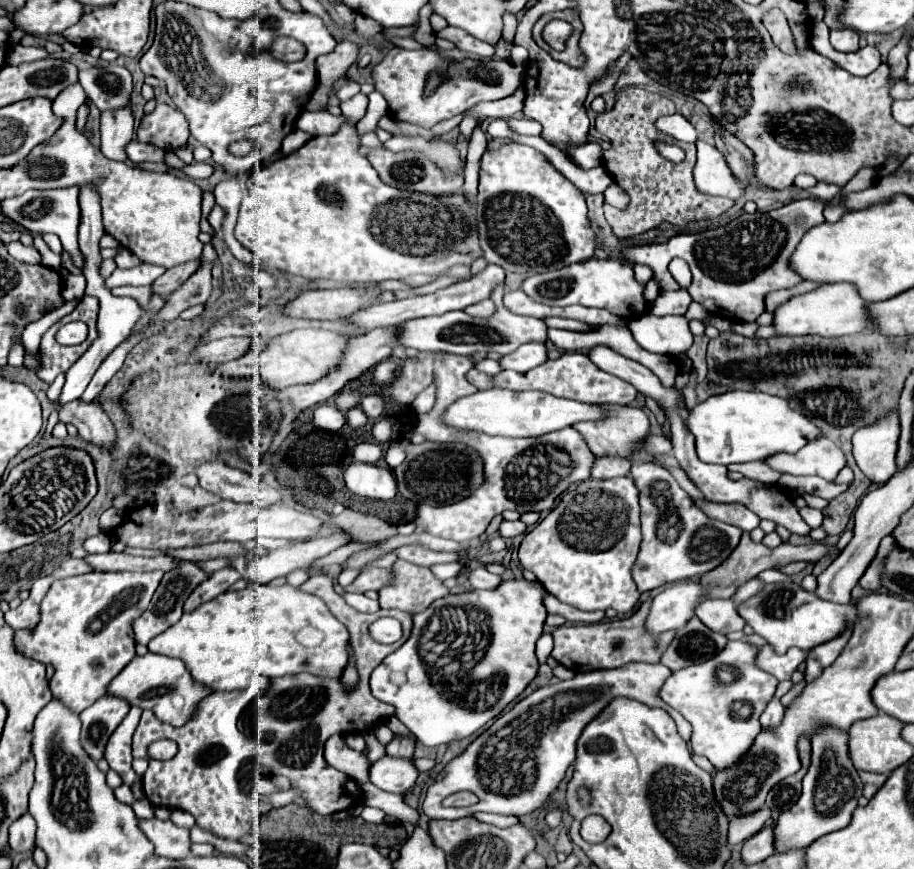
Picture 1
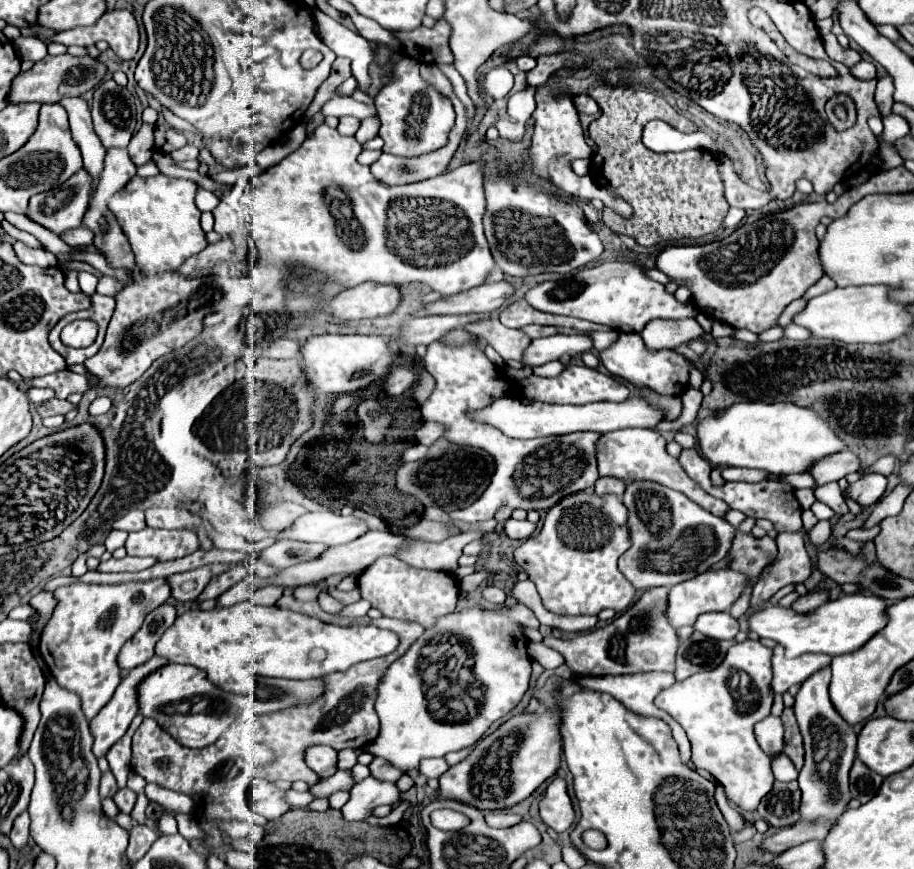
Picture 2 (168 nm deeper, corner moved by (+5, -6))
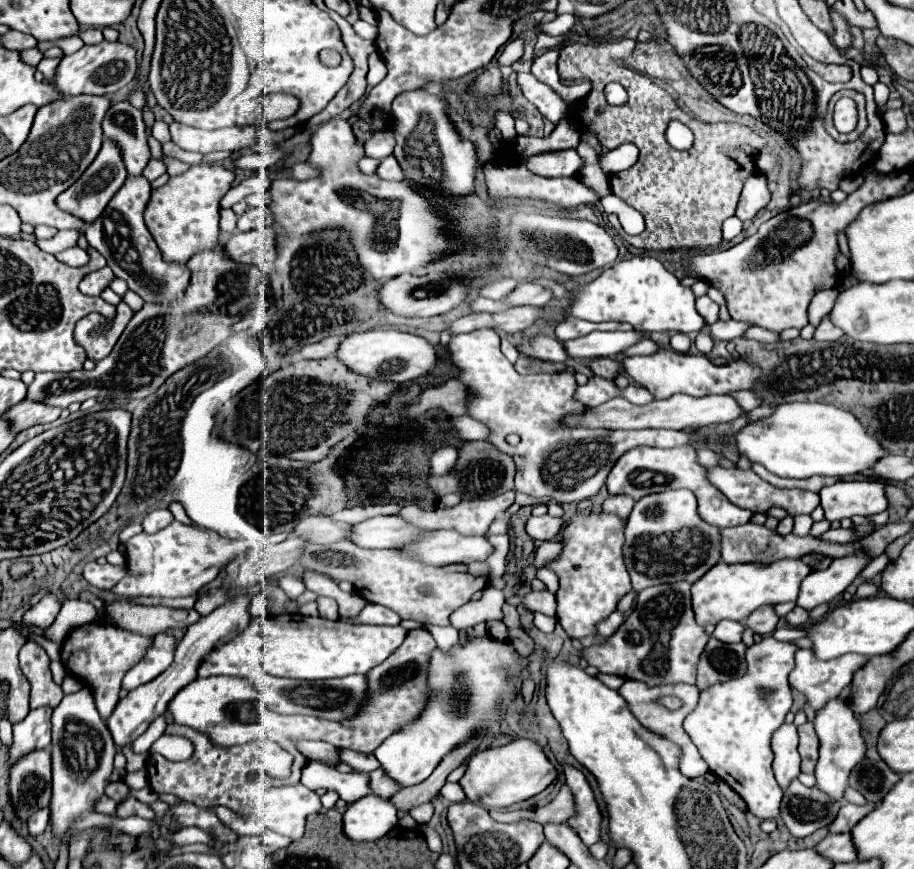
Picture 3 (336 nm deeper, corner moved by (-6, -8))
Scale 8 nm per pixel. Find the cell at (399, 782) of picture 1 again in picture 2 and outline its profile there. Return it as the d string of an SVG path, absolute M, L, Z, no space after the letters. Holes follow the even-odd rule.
M369 776L351 788L351 798L341 808L341 814L347 822L363 822L369 816L373 816L373 810L377 806L395 804L397 800L399 790L395 784L385 784Z

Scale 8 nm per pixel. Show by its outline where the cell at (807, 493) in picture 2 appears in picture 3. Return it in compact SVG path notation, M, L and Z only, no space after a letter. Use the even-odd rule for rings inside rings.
M851 480L838 481L832 486L826 486L820 490L820 506L826 512L826 520L842 520L850 518L854 514L870 516L884 512L888 508L888 496L884 494L884 482L882 480Z

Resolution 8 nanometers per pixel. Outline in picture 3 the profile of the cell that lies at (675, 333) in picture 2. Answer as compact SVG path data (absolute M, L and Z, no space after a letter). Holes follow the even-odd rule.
M736 320L714 322L714 324L708 326L708 332L710 332L710 336L716 338L716 340L734 340L734 338L740 338L748 326L750 326L750 324L746 324L746 322L736 322Z

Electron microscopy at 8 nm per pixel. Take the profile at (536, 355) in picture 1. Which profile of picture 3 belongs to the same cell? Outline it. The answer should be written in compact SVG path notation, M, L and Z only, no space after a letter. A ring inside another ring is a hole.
M630 330L630 332L590 332L582 338L566 340L564 350L570 358L600 358L600 356L616 356L618 352L626 350L628 346L636 344L644 334Z

